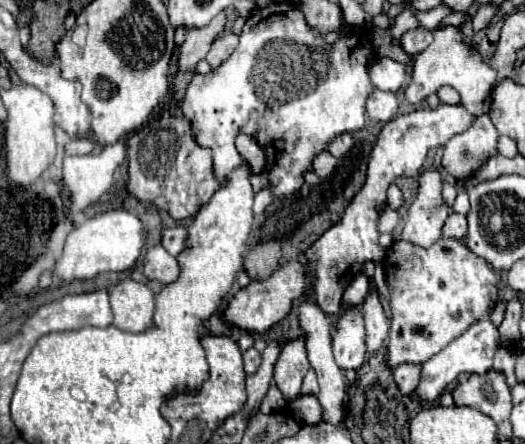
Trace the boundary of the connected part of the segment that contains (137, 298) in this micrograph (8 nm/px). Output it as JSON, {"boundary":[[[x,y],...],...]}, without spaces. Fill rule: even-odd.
{"boundary":[[[124,279],[110,291],[110,307],[118,329],[140,333],[152,325],[154,293],[142,283]]]}

